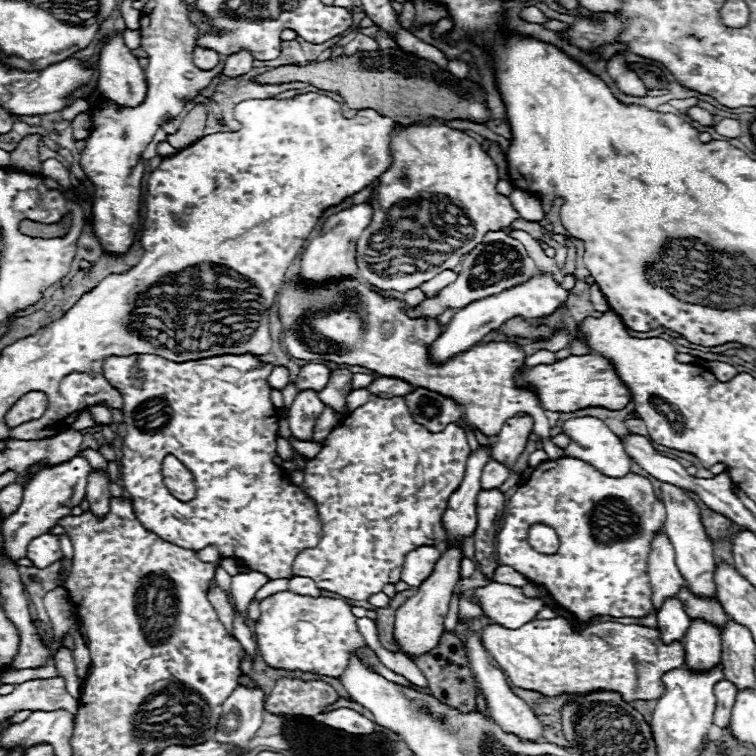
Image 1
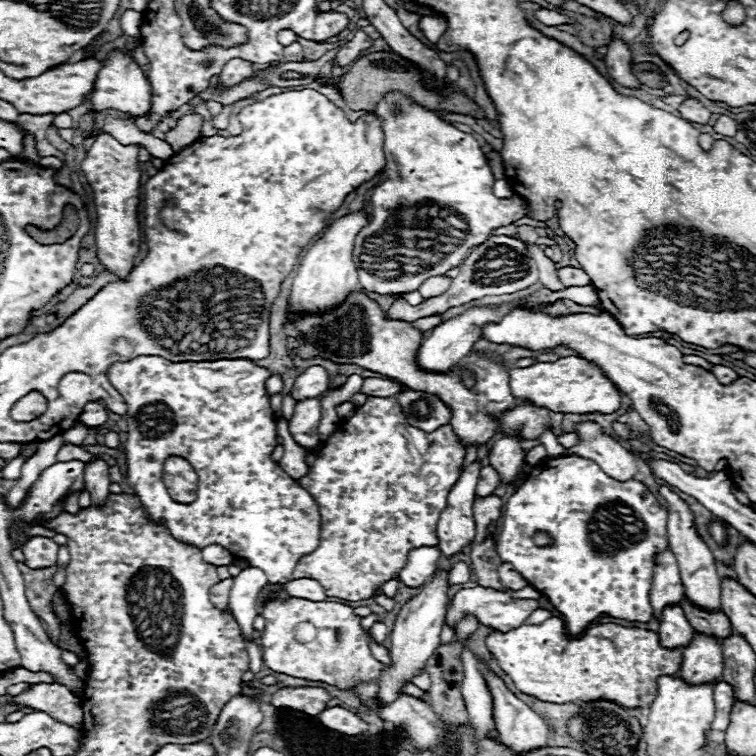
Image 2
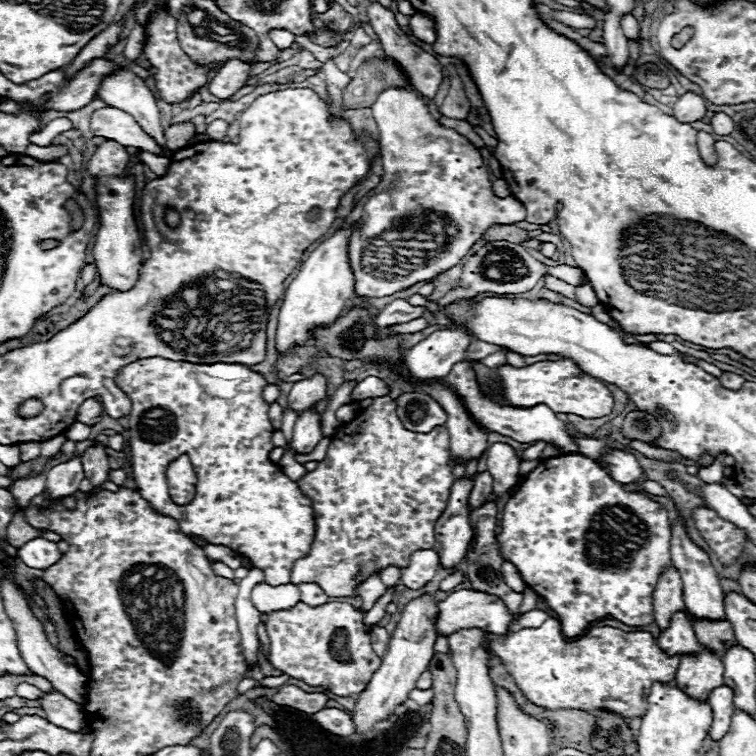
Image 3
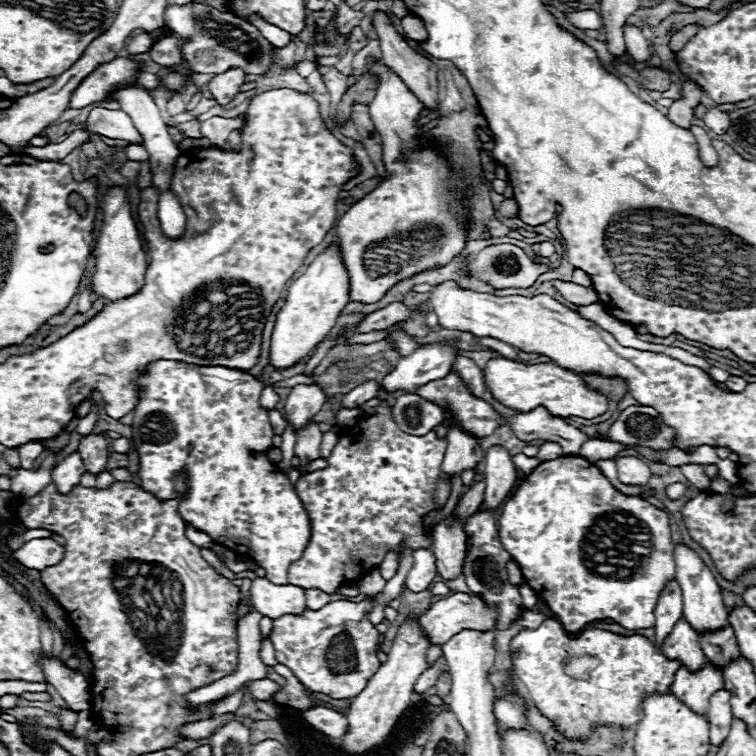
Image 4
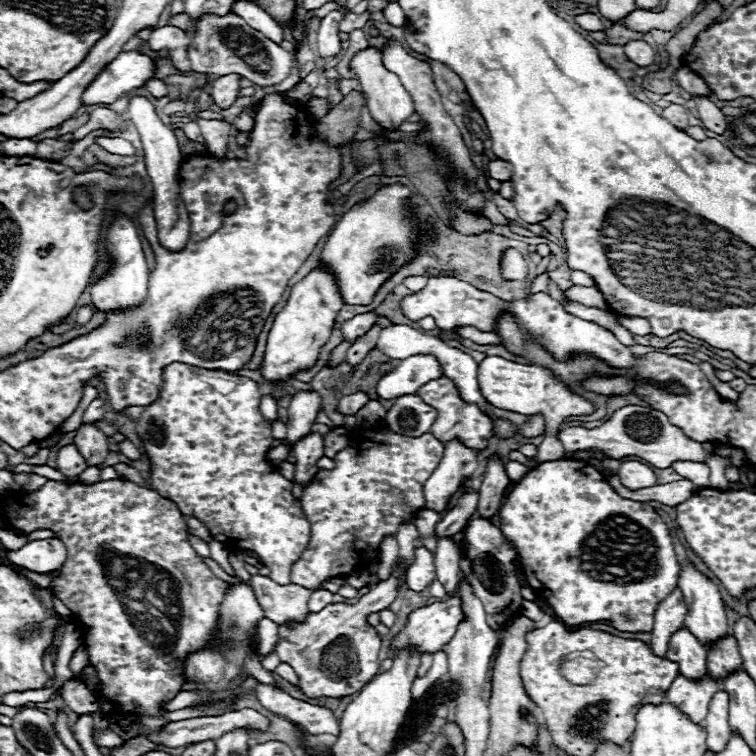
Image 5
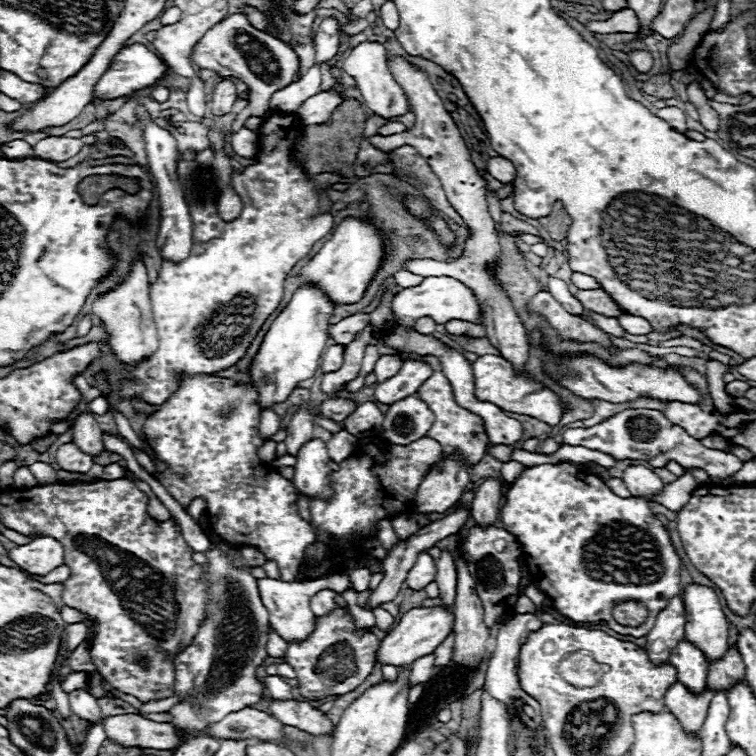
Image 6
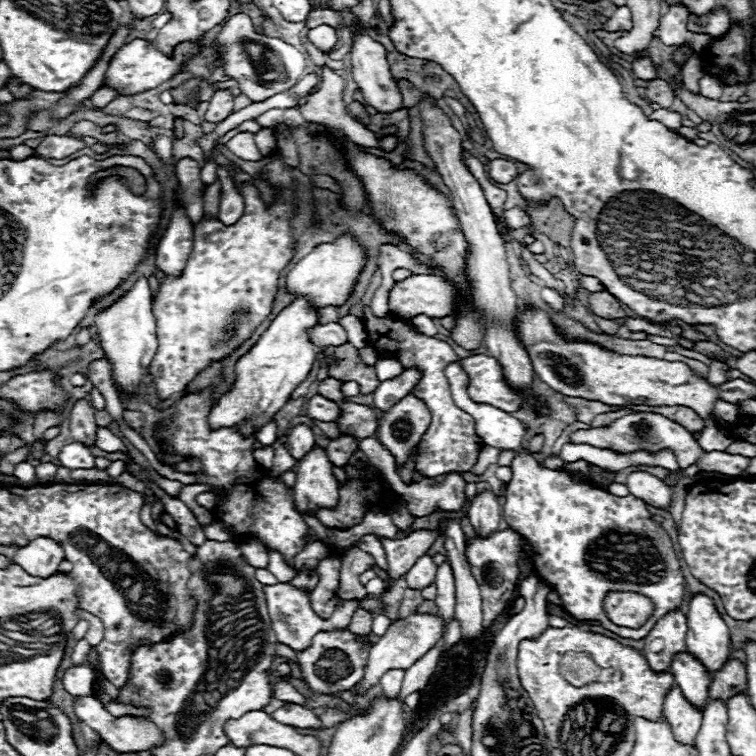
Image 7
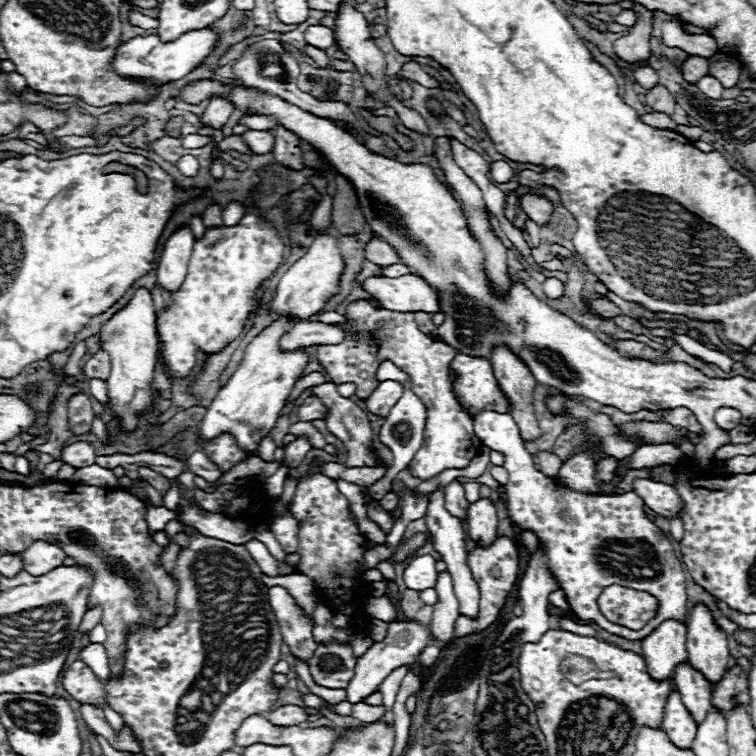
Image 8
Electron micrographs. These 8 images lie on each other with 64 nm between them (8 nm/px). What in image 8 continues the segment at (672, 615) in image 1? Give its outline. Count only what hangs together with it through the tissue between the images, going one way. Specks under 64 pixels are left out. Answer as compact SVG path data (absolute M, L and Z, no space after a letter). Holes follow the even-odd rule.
M680 664L676 668L676 690L686 704L686 710L694 716L694 722L700 726L706 714L712 708L712 684L690 664Z

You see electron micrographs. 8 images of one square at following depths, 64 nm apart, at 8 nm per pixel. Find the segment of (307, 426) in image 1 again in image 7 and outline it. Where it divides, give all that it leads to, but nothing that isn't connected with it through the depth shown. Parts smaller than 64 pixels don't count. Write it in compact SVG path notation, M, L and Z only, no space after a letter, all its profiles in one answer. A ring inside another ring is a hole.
M318 446L300 462L294 484L294 506L298 512L316 516L320 508L336 508L340 502L338 482L332 476L332 462Z

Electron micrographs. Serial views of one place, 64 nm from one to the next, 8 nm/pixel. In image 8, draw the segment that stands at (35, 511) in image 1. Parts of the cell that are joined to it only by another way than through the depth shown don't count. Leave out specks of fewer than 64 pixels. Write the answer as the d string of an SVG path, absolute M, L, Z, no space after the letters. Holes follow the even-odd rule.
M70 442L64 450L62 450L62 460L74 468L82 468L82 466L90 466L94 464L96 452L94 446L90 442Z

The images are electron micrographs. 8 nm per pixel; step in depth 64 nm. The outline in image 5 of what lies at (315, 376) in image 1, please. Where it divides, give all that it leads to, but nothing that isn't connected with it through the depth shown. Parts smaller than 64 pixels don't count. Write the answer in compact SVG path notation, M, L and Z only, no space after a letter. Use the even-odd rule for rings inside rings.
M298 392L288 408L288 446L294 448L294 444L312 432L312 424L316 420L316 414L320 412L322 398L316 392Z

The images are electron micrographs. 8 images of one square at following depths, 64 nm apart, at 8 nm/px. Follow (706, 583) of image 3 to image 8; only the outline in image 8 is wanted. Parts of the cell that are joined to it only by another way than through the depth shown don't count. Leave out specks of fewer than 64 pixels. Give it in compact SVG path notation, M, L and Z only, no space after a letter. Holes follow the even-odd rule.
M698 604L688 616L688 662L710 680L710 684L718 684L728 668L728 636L714 624L712 614L706 606Z

